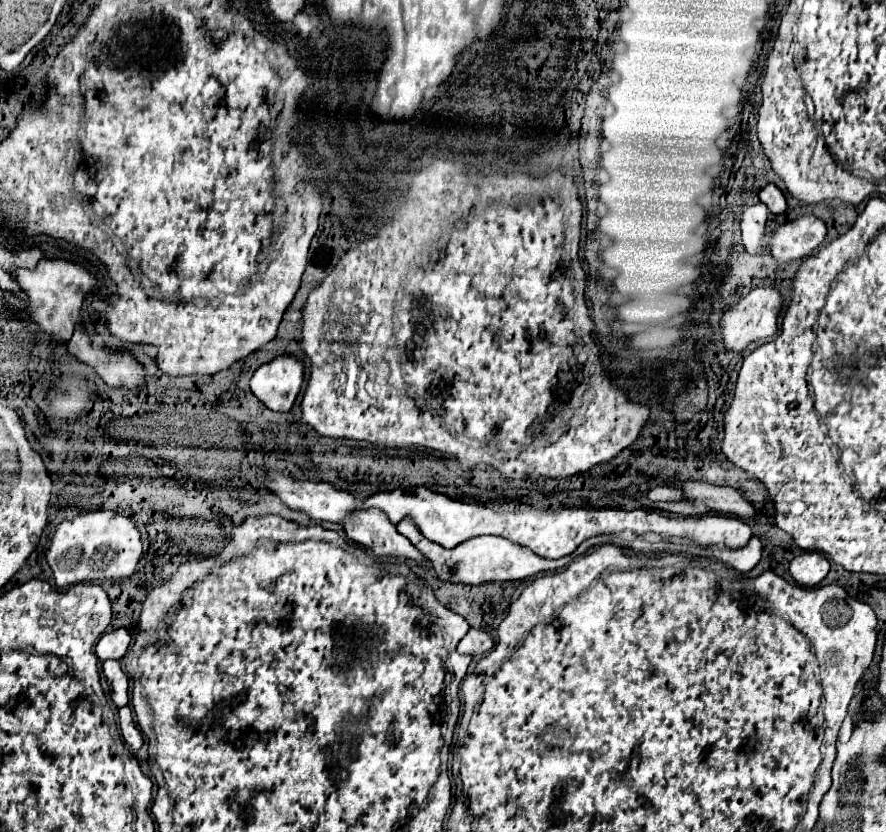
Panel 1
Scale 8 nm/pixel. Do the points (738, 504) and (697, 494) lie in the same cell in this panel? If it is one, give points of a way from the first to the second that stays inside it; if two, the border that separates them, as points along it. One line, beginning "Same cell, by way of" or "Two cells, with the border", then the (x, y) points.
Same cell, by way of (698, 493)

